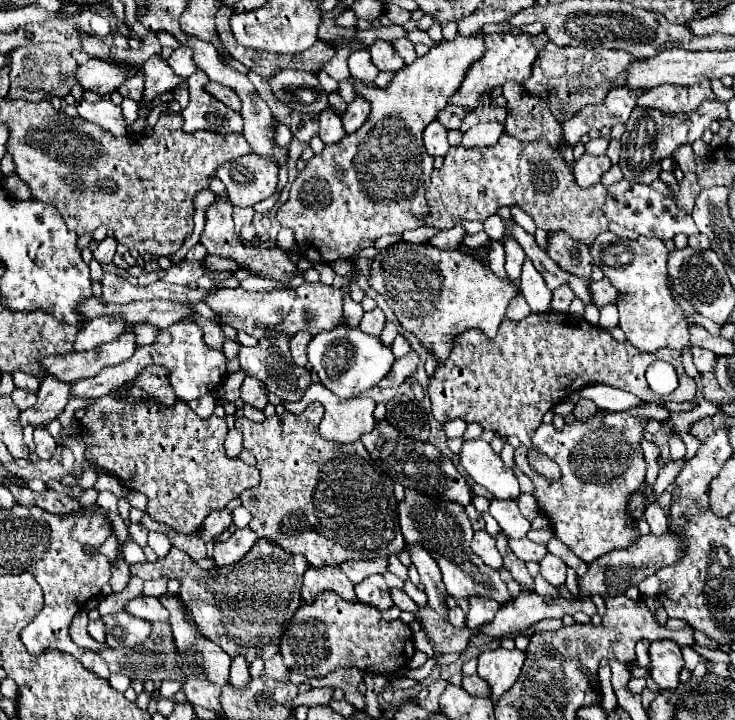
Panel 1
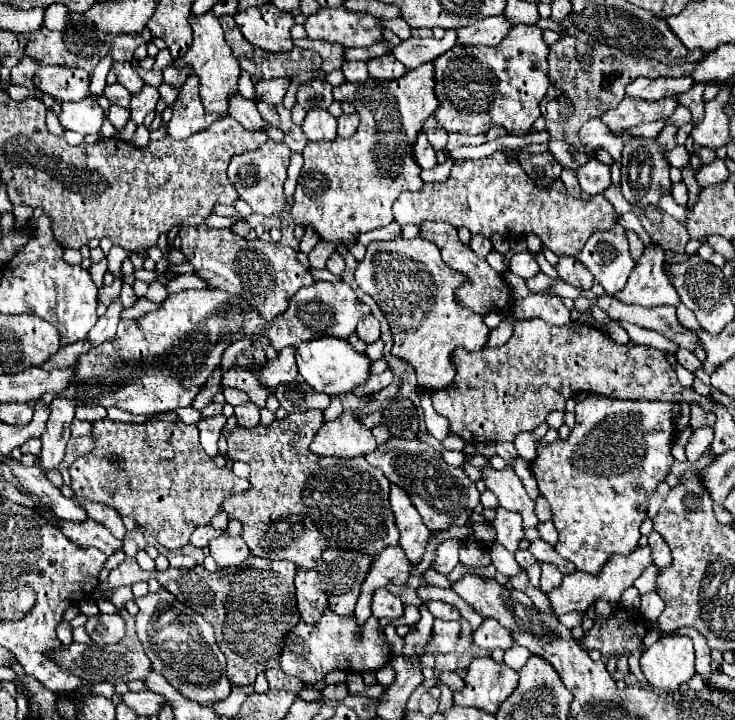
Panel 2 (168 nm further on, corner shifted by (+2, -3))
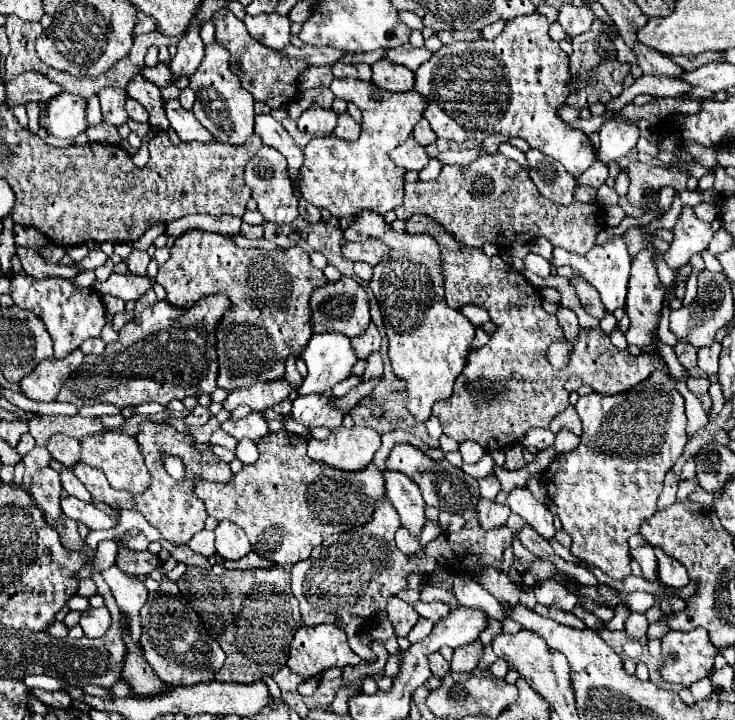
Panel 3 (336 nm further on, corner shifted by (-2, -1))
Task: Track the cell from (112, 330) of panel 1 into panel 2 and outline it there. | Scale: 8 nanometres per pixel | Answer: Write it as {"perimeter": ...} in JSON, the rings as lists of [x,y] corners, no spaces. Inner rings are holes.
{"perimeter":[[[82,339],[80,343],[72,343],[72,345],[62,345],[58,349],[58,353],[54,353],[44,365],[42,369],[62,369],[62,367],[70,367],[74,365],[74,361],[78,359],[78,355],[86,353],[90,349],[90,341]]]}

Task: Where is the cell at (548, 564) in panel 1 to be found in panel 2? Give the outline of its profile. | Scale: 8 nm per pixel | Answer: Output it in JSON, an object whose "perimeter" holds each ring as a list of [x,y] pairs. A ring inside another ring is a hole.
{"perimeter":[[[542,563],[542,579],[540,579],[540,589],[542,589],[544,593],[550,593],[552,589],[560,587],[562,577],[564,577],[564,575],[558,571],[558,567],[554,567],[554,565],[550,565],[550,563]]]}

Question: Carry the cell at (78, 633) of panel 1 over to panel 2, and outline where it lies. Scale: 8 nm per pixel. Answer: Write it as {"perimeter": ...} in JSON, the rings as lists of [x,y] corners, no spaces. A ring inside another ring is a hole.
{"perimeter":[[[62,621],[62,623],[58,625],[56,633],[58,633],[58,639],[60,639],[64,645],[72,645],[72,643],[74,643],[74,639],[72,639],[72,625],[70,625],[68,621]]]}

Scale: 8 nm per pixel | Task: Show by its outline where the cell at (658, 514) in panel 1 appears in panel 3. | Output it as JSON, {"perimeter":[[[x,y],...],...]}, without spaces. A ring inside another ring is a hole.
{"perimeter":[[[656,549],[656,557],[658,557],[658,581],[674,589],[686,587],[690,583],[686,569],[682,569],[678,561],[674,561],[672,557],[666,557],[666,553],[662,553],[660,549]]]}

